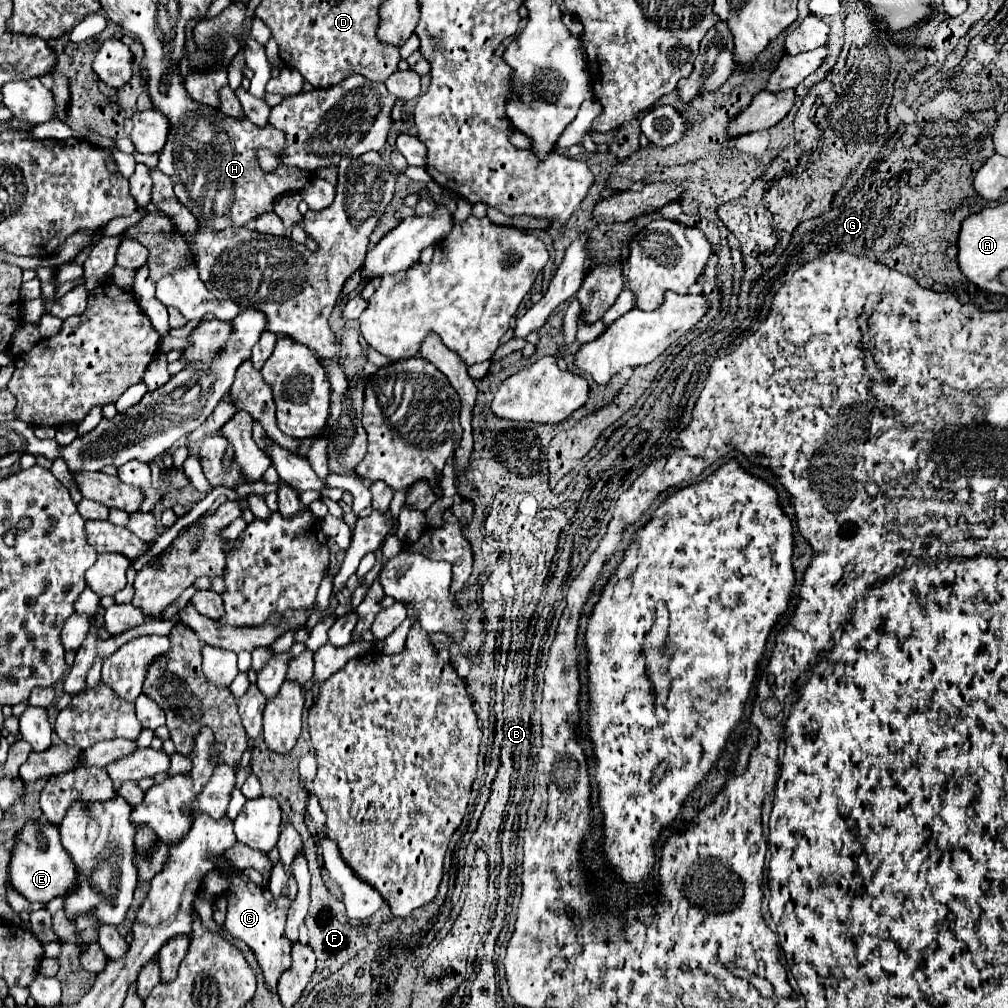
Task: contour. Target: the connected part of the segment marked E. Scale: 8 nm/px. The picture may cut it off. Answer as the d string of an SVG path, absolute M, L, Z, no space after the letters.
M37 822L25 824L25 828L15 838L7 880L29 902L39 902L39 904L45 904L53 898L65 898L79 886L77 866L69 856L69 852L63 848L57 826L53 824L41 826Z

